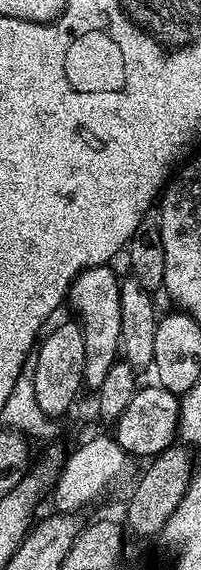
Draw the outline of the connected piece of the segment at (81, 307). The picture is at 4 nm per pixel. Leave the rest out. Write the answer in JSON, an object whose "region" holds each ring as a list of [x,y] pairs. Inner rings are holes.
{"region":[[[109,264],[91,266],[83,270],[69,287],[68,307],[73,307],[76,323],[83,330],[83,378],[84,387],[95,390],[103,386],[107,370],[116,364],[121,352],[120,288],[121,280],[112,272]]]}

